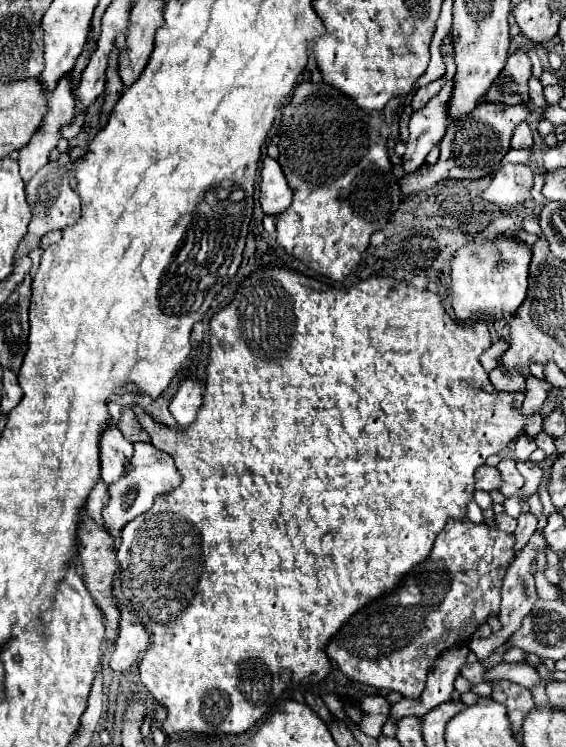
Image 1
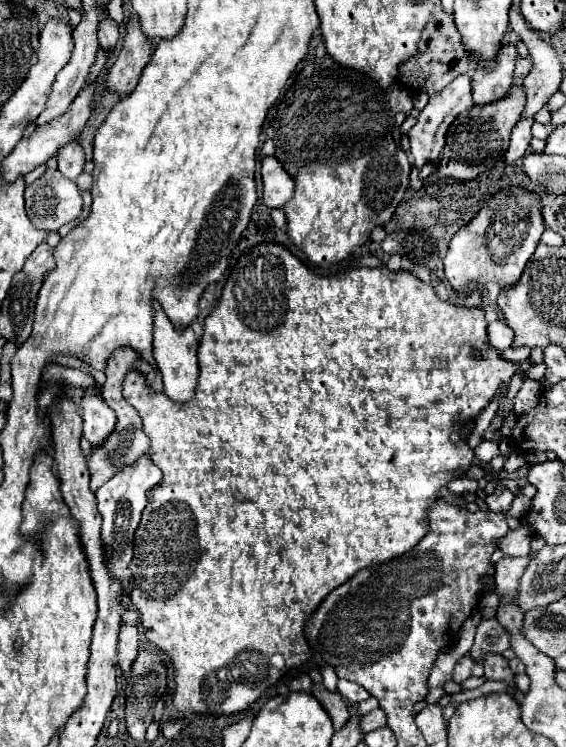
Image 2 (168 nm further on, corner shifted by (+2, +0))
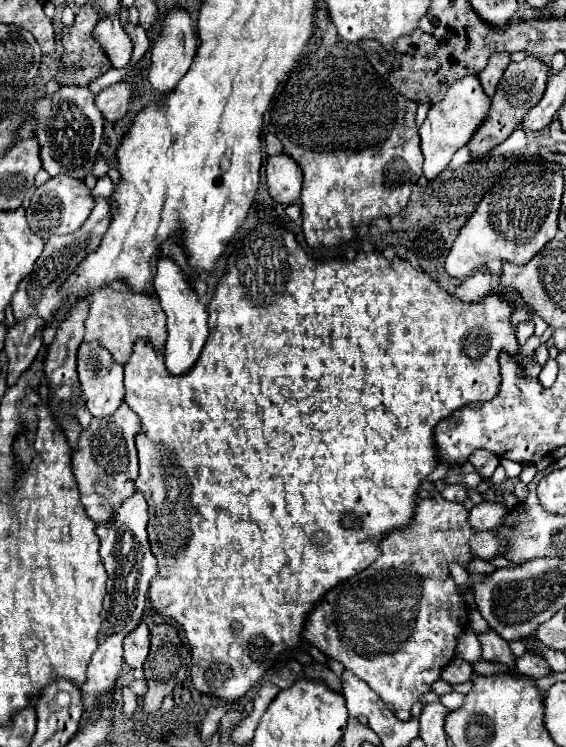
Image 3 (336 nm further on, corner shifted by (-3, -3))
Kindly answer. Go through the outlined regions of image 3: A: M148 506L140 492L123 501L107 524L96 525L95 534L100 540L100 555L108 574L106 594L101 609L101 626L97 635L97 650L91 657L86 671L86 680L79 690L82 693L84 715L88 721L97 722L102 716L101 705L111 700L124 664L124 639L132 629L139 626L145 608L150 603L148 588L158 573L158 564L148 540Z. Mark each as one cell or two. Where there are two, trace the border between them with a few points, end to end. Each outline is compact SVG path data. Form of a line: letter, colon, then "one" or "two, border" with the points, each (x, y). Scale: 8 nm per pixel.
A: one

